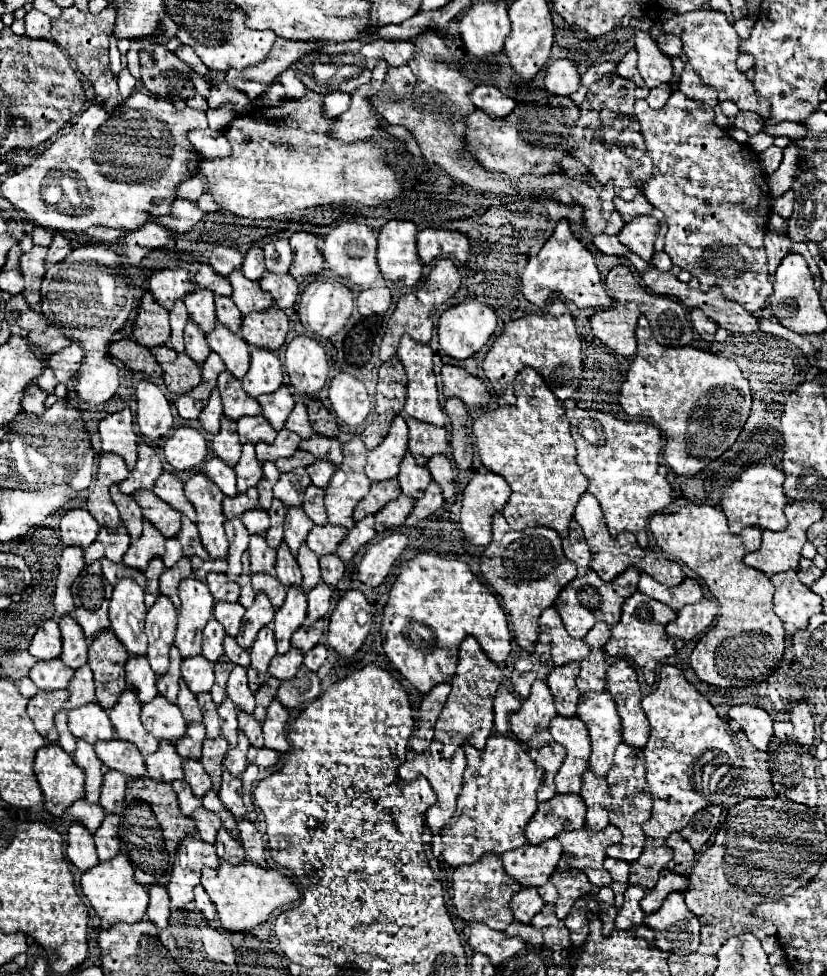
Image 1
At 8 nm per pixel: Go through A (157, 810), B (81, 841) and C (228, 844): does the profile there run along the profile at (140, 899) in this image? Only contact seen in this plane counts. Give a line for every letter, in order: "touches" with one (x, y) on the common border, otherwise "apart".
A: touches (134, 869)
B: touches (91, 866)
C: apart

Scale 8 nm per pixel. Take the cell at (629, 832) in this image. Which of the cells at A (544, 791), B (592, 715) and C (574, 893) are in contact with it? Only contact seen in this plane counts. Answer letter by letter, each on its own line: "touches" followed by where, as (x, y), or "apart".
A: apart
B: touches (613, 758)
C: apart

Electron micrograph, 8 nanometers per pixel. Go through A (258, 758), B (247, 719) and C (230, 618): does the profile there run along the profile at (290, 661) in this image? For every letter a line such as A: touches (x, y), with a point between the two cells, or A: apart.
A: apart
B: apart
C: apart

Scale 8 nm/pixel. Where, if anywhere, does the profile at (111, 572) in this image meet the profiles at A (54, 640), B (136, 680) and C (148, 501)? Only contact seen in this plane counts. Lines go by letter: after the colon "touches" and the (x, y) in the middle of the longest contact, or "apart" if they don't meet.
A: apart
B: apart
C: apart

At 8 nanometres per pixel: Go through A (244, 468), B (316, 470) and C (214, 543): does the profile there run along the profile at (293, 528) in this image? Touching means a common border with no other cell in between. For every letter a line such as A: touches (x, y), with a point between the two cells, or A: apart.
A: apart
B: apart
C: apart

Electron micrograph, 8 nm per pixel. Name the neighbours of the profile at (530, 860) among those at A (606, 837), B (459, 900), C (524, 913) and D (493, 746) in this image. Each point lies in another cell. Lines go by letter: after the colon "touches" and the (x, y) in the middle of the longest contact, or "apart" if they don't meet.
A: touches (561, 851)
B: touches (509, 874)
C: touches (529, 887)
D: touches (513, 848)

